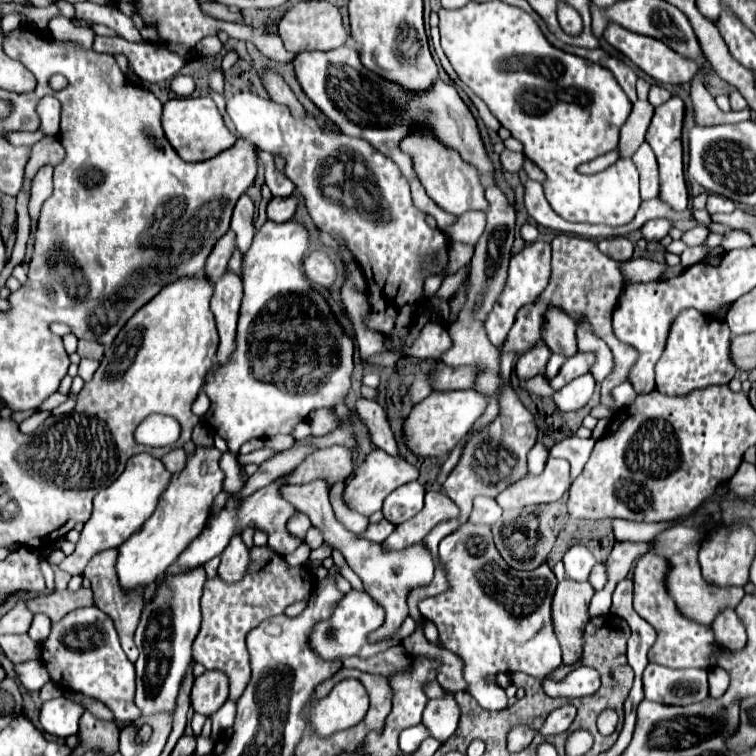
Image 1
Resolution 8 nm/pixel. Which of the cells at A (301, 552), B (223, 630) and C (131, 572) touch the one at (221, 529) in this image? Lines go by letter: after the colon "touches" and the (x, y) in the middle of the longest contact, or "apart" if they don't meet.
A: touches (294, 549)
B: touches (275, 550)
C: touches (187, 546)

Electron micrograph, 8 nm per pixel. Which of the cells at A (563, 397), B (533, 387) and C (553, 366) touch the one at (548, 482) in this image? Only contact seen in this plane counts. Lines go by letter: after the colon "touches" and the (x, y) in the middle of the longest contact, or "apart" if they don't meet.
A: apart
B: apart
C: apart

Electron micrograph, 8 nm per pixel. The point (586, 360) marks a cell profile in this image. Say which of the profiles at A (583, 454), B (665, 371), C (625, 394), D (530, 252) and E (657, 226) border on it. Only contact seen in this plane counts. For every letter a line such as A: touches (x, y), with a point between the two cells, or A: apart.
A: apart
B: apart
C: apart
D: apart
E: apart

